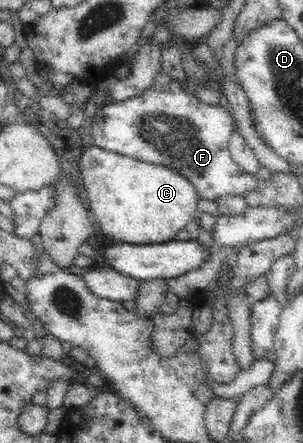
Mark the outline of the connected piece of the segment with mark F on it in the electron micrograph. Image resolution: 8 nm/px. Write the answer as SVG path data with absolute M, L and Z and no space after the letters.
M161 71L156 75L153 85L139 97L111 102L97 108L91 131L93 143L97 147L176 169L195 186L201 200L217 202L221 197L230 195L247 199L249 193L257 193L262 176L247 173L233 161L228 147L231 134L236 126L231 114L229 108L221 104L211 106L211 104L201 102L197 96L183 90L181 82L171 80L165 72Z

